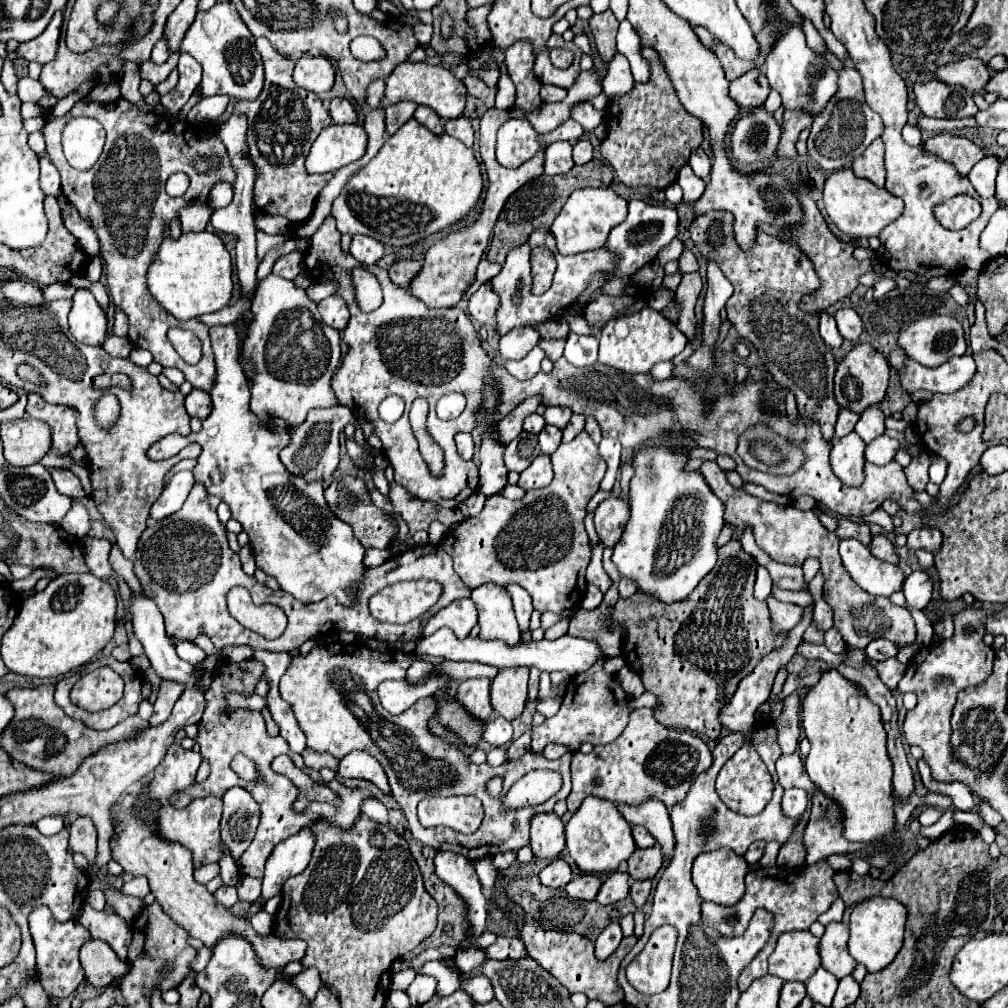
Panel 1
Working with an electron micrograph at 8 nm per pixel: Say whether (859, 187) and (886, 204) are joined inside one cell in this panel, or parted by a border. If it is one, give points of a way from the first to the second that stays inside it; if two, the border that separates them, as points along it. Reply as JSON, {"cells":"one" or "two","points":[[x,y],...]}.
{"cells":"one","points":[[868,193],[885,209]]}

